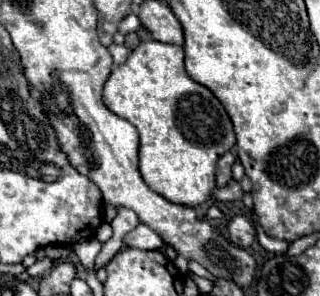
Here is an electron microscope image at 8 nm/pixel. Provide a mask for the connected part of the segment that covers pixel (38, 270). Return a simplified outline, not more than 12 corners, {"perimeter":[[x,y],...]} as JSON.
{"perimeter":[[43,258],[27,268],[27,274],[41,278],[55,266],[53,260]]}

